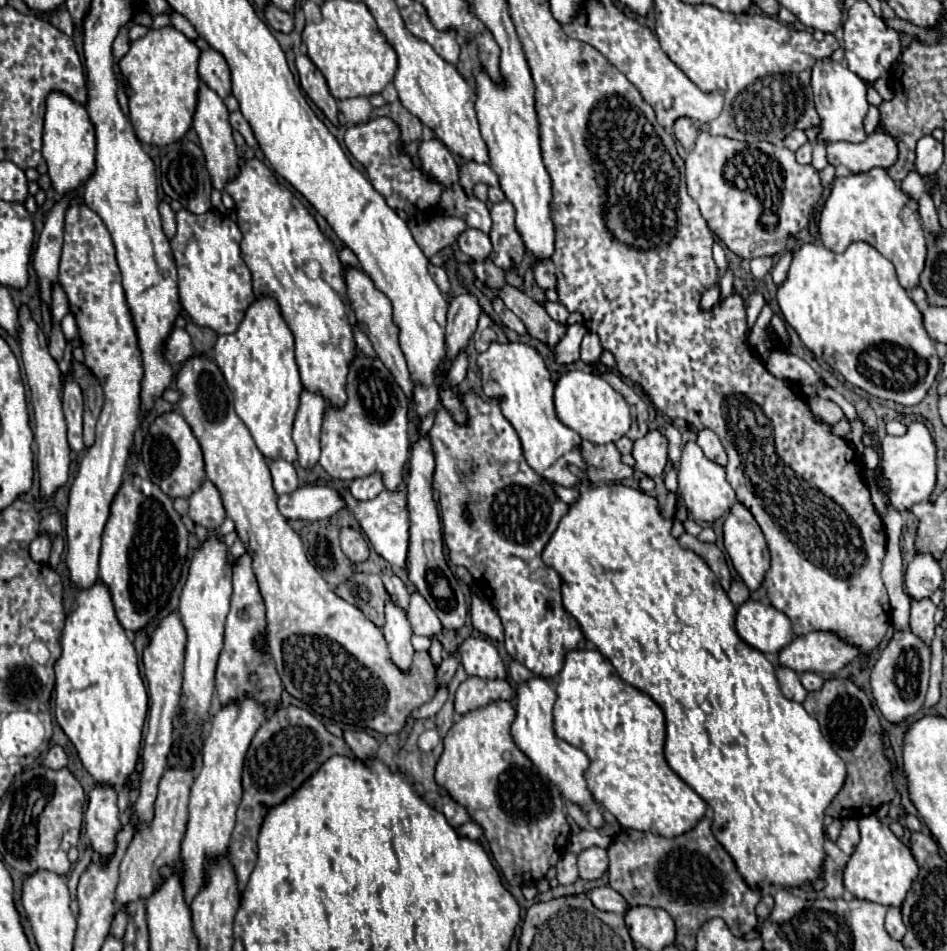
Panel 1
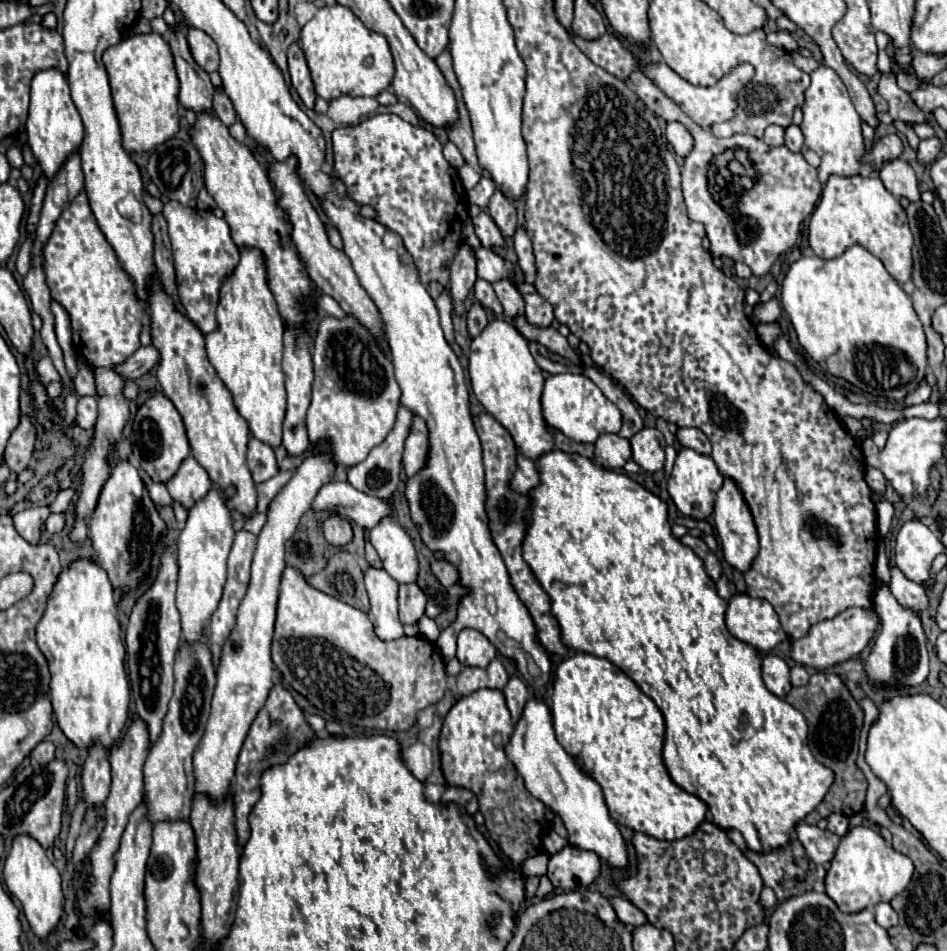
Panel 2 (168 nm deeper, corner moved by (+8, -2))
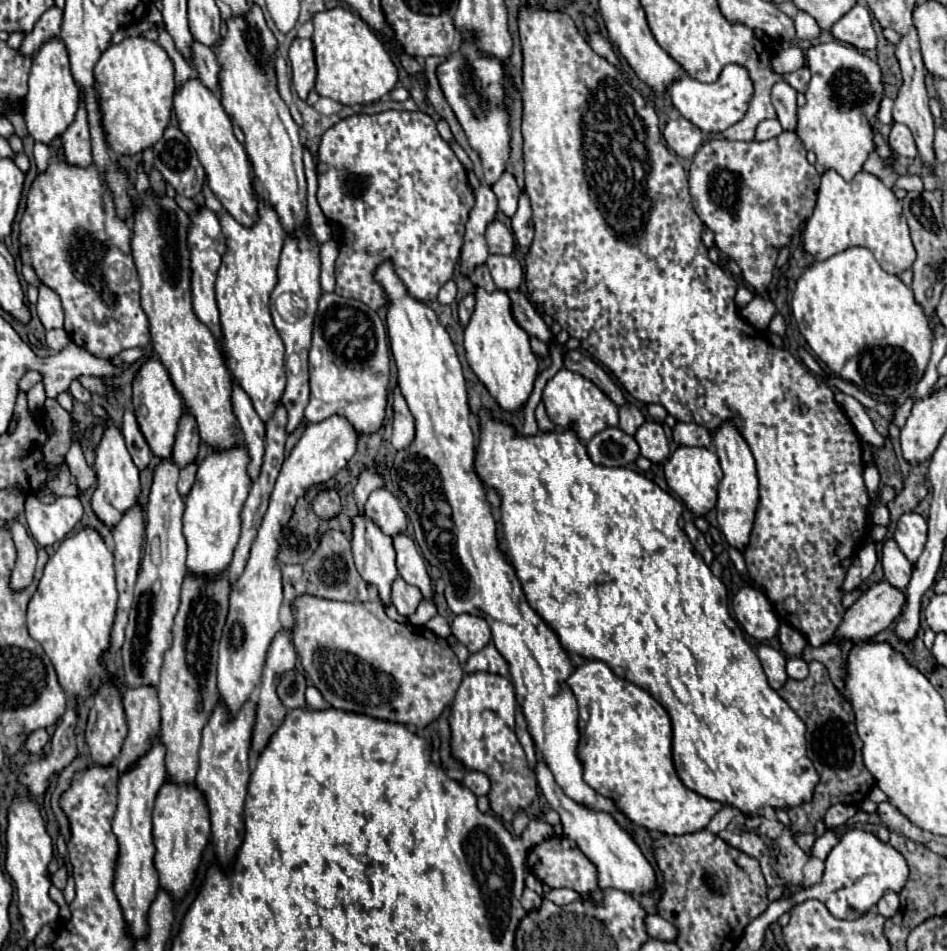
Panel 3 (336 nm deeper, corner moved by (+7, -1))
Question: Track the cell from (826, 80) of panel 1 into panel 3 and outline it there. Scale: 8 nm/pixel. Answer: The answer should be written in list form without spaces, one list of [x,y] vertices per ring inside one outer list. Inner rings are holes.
[[[819,43],[811,47],[807,53],[807,67],[811,71],[809,89],[805,93],[807,103],[799,107],[799,123],[797,123],[797,135],[801,137],[807,151],[813,151],[817,155],[815,169],[819,173],[825,173],[829,169],[837,171],[845,181],[851,181],[861,169],[867,159],[867,155],[873,151],[873,123],[879,109],[879,101],[883,97],[883,85],[881,85],[881,69],[875,61],[871,61],[867,55],[859,53],[855,47],[845,43]]]

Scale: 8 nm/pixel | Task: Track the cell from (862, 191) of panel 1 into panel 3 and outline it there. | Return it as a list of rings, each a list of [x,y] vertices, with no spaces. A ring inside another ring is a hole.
[[[827,171],[821,177],[815,211],[803,229],[803,247],[817,261],[825,261],[855,245],[867,247],[891,275],[901,275],[915,261],[909,227],[893,191],[879,177],[865,171],[857,173],[851,181],[843,181],[835,171]]]

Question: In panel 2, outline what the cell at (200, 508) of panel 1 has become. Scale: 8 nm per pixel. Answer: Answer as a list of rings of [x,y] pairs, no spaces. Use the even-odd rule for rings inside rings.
[[[192,454],[182,460],[178,472],[166,482],[170,496],[184,504],[186,508],[192,506],[196,498],[202,498],[208,492],[208,486],[212,486],[208,472],[196,462]]]

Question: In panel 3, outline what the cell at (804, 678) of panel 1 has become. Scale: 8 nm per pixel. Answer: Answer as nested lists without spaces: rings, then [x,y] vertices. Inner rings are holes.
[[[791,657],[791,659],[787,659],[787,675],[789,675],[791,679],[803,681],[803,679],[809,675],[805,659],[801,659],[801,657]]]

